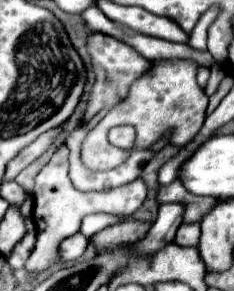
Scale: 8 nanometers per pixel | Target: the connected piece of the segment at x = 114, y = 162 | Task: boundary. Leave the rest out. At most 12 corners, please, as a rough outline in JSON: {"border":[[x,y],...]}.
{"border":[[156,59],[88,133],[82,161],[118,167],[106,139],[134,125],[136,147],[200,131],[208,95],[192,59]]}

